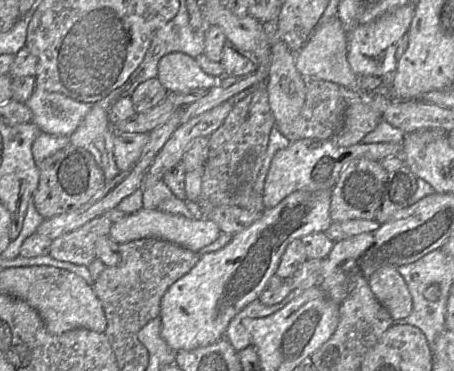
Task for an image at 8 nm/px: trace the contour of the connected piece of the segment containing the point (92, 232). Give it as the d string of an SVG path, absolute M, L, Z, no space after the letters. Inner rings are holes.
M105 215L95 217L81 227L62 234L54 239L50 246L50 255L58 261L70 262L76 265L88 266L96 257L95 243L101 236L109 235L112 222Z

